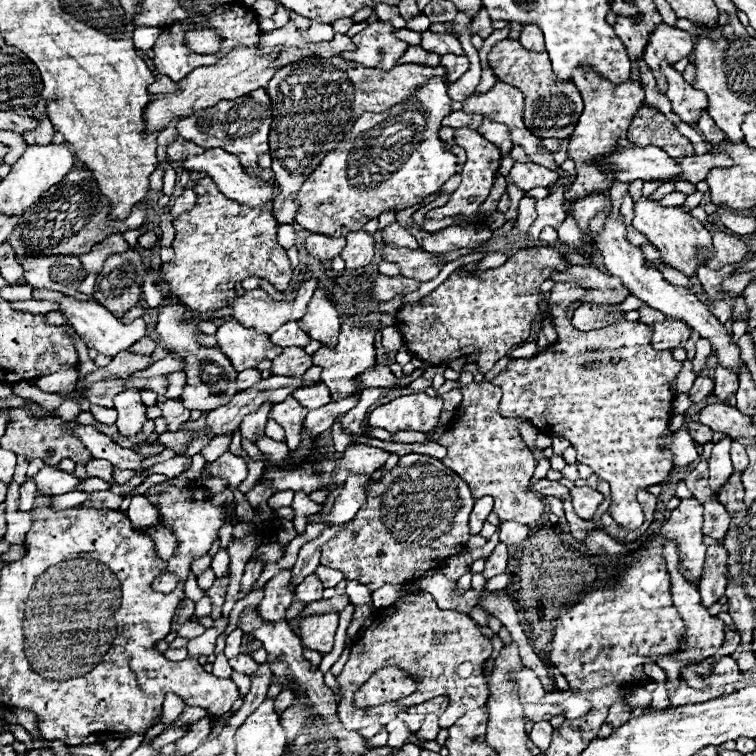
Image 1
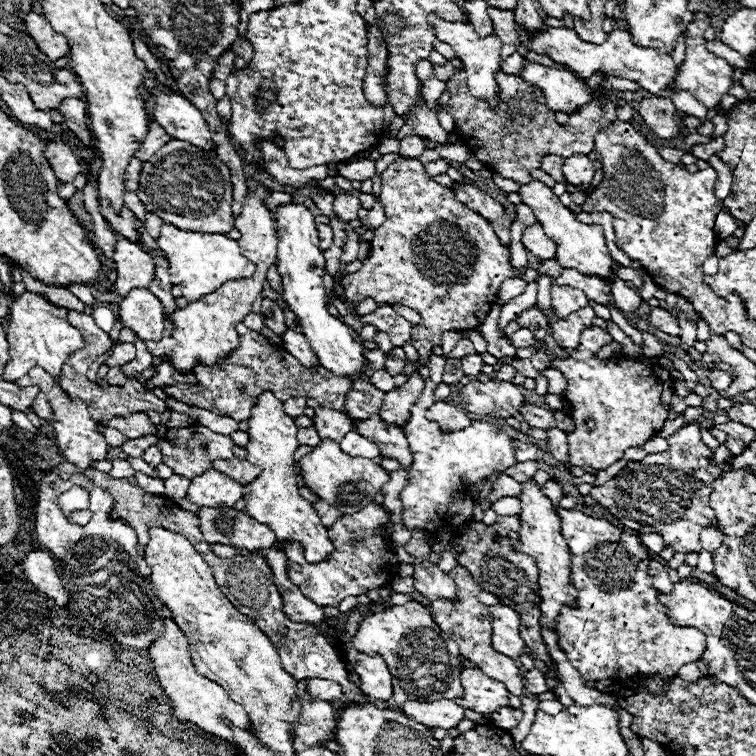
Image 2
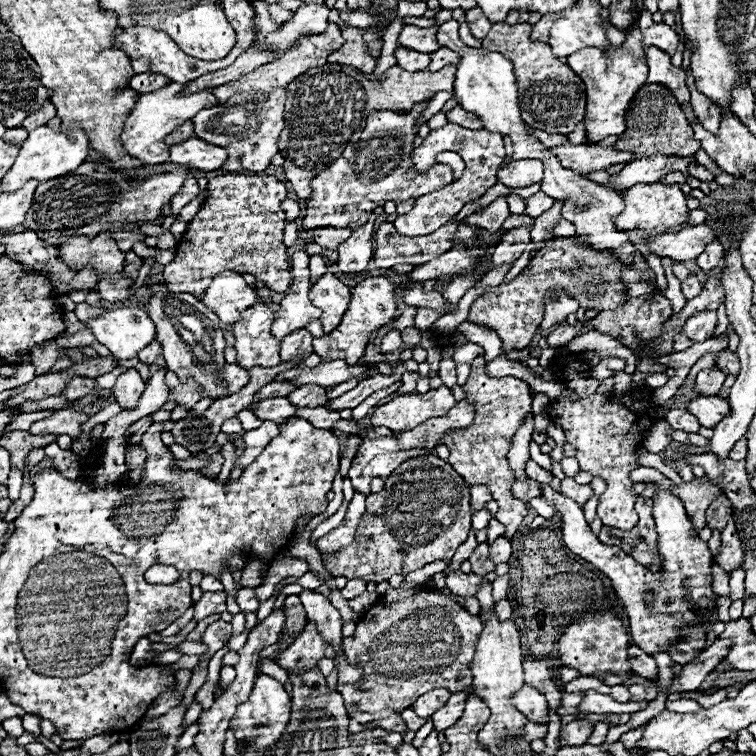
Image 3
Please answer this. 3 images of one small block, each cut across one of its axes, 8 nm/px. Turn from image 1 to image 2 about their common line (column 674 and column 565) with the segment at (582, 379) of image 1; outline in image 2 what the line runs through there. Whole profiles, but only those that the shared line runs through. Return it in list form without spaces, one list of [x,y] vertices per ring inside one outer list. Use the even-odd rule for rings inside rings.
[[[598,326],[586,328],[574,354],[566,360],[554,358],[554,362],[550,364],[550,368],[562,370],[568,382],[564,398],[570,400],[572,418],[576,422],[576,430],[568,432],[572,466],[590,466],[594,470],[604,470],[610,464],[622,460],[626,448],[640,446],[644,444],[644,440],[648,440],[648,436],[658,434],[668,420],[670,400],[674,394],[668,370],[662,368],[654,358],[614,358],[608,362],[594,358],[594,352],[610,340],[612,336],[606,330]],[[586,418],[596,420],[596,428],[592,432],[584,426]]]

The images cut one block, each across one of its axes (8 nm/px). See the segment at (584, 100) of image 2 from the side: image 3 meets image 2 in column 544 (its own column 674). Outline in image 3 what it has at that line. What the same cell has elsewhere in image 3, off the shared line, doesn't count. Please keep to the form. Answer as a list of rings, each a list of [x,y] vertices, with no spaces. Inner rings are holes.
[[[648,48],[646,50],[646,60],[648,60],[648,84],[662,84],[666,86],[674,96],[680,106],[690,102],[690,92],[686,84],[686,72],[682,68],[676,68],[670,64],[670,56],[658,48]]]

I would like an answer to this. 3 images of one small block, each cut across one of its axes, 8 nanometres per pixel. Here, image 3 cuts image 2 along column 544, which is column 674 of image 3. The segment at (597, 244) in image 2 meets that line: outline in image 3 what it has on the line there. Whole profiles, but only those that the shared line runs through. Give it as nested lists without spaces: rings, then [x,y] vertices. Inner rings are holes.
[[[662,182],[636,184],[626,192],[624,202],[626,210],[620,214],[620,224],[616,224],[618,230],[642,230],[644,236],[658,236],[664,232],[680,232],[688,226],[686,196],[682,194],[680,184],[674,186],[664,186]]]

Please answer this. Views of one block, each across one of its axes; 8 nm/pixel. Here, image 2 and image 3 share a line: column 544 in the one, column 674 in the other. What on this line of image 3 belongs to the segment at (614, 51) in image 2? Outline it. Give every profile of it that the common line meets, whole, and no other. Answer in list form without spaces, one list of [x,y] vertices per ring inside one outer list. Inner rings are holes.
[[[644,12],[638,18],[636,26],[642,32],[642,46],[644,46],[644,50],[650,48],[650,46],[656,46],[662,52],[674,56],[674,52],[676,52],[676,48],[680,44],[680,34],[674,28],[670,28],[666,24],[654,24],[650,12]]]

